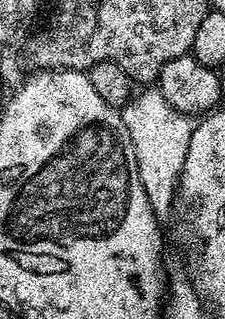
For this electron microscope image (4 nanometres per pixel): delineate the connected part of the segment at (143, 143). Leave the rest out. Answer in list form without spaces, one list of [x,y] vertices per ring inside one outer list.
[[[147,89],[136,96],[122,108],[121,114],[133,143],[140,181],[146,192],[149,195],[167,193],[170,190],[172,192],[186,159],[186,149],[189,147],[193,128],[192,120],[179,114],[157,89]]]

